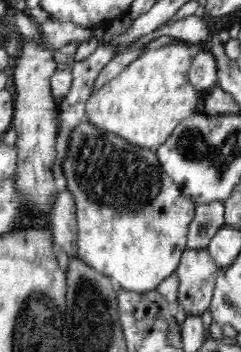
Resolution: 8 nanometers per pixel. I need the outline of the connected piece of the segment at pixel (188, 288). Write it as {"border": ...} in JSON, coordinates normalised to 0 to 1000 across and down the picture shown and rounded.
{"border":[[[776,702],[726,767],[743,790],[739,847],[780,901],[830,901],[867,875],[909,756],[859,707]]]}

